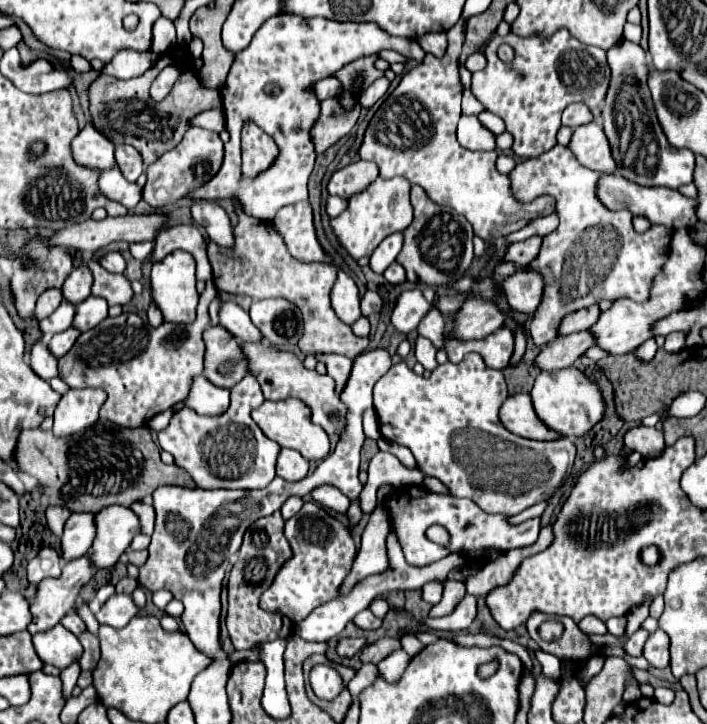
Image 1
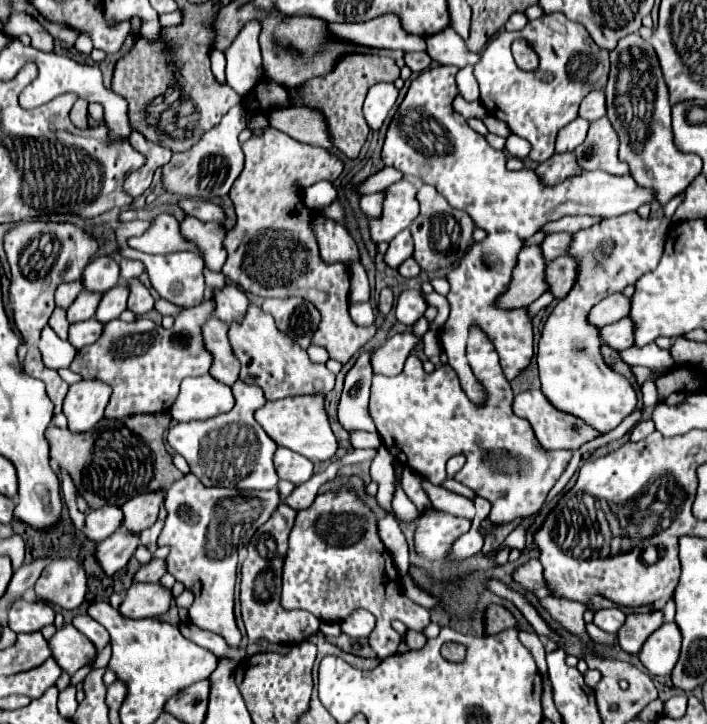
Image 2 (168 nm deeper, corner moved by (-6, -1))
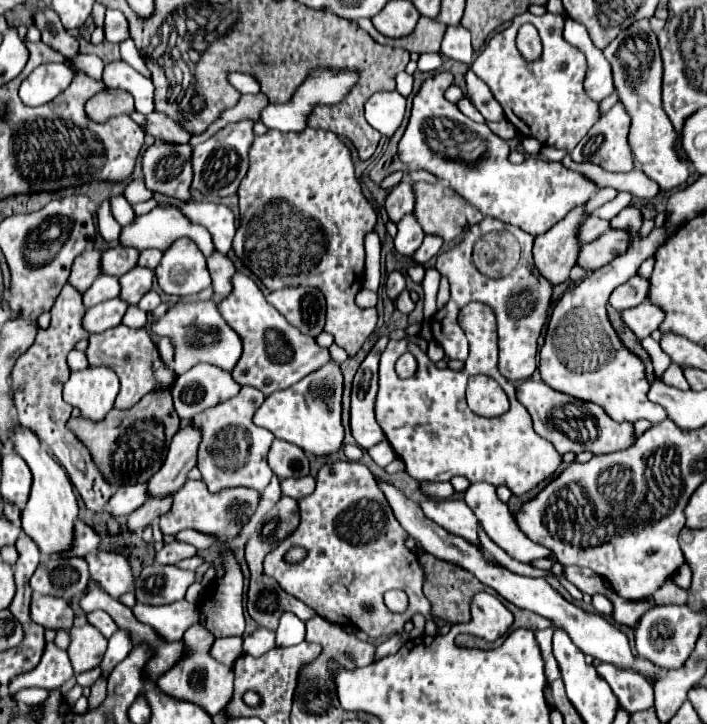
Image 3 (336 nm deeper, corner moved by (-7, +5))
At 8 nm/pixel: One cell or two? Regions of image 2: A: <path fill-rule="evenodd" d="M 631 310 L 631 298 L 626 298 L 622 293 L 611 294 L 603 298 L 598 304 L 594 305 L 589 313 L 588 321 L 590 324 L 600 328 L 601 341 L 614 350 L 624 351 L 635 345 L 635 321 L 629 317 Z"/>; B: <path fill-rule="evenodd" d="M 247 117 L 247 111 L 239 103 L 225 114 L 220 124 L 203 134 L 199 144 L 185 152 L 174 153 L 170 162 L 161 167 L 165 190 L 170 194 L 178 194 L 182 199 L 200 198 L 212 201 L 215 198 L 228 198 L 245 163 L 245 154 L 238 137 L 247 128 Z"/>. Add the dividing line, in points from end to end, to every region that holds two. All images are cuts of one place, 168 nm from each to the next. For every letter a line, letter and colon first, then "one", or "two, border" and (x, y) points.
A: two, border (628, 317), (622, 317), (600, 328)
B: one

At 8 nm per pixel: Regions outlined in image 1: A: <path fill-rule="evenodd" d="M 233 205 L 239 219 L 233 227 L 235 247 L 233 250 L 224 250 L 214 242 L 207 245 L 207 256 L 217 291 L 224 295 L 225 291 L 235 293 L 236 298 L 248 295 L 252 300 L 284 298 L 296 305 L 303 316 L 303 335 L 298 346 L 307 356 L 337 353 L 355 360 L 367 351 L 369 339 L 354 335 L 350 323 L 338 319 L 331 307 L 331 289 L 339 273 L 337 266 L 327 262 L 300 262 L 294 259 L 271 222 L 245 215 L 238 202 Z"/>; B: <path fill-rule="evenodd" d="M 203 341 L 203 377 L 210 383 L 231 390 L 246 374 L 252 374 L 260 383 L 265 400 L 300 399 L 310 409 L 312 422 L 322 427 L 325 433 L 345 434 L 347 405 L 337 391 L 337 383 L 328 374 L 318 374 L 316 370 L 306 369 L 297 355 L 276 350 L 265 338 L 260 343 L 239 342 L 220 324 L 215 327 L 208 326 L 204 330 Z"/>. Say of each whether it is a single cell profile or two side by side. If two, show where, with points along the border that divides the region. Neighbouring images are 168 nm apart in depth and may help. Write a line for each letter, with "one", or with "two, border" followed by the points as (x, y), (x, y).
A: one
B: two, border (241, 342), (242, 349), (249, 363), (249, 373)

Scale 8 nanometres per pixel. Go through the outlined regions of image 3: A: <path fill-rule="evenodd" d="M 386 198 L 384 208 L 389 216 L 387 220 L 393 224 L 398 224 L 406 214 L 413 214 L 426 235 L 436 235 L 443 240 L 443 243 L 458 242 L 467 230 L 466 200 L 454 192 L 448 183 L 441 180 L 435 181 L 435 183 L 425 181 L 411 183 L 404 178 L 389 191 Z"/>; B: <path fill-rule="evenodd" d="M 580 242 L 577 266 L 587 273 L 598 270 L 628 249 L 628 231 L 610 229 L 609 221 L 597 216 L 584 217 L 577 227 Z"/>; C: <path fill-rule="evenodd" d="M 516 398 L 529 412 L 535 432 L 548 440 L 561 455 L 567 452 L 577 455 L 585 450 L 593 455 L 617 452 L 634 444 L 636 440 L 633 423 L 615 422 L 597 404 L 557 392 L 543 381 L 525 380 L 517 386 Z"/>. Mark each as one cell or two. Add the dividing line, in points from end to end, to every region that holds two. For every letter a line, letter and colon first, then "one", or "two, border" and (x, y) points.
A: two, border (412, 183), (415, 196), (412, 213)
B: two, border (610, 229), (607, 229), (590, 241), (580, 244)
C: one

